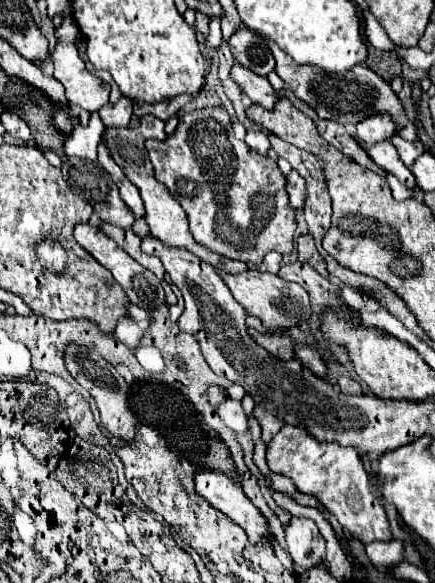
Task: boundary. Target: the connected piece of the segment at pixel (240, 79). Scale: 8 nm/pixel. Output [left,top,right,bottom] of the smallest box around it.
[230,65,278,111]

